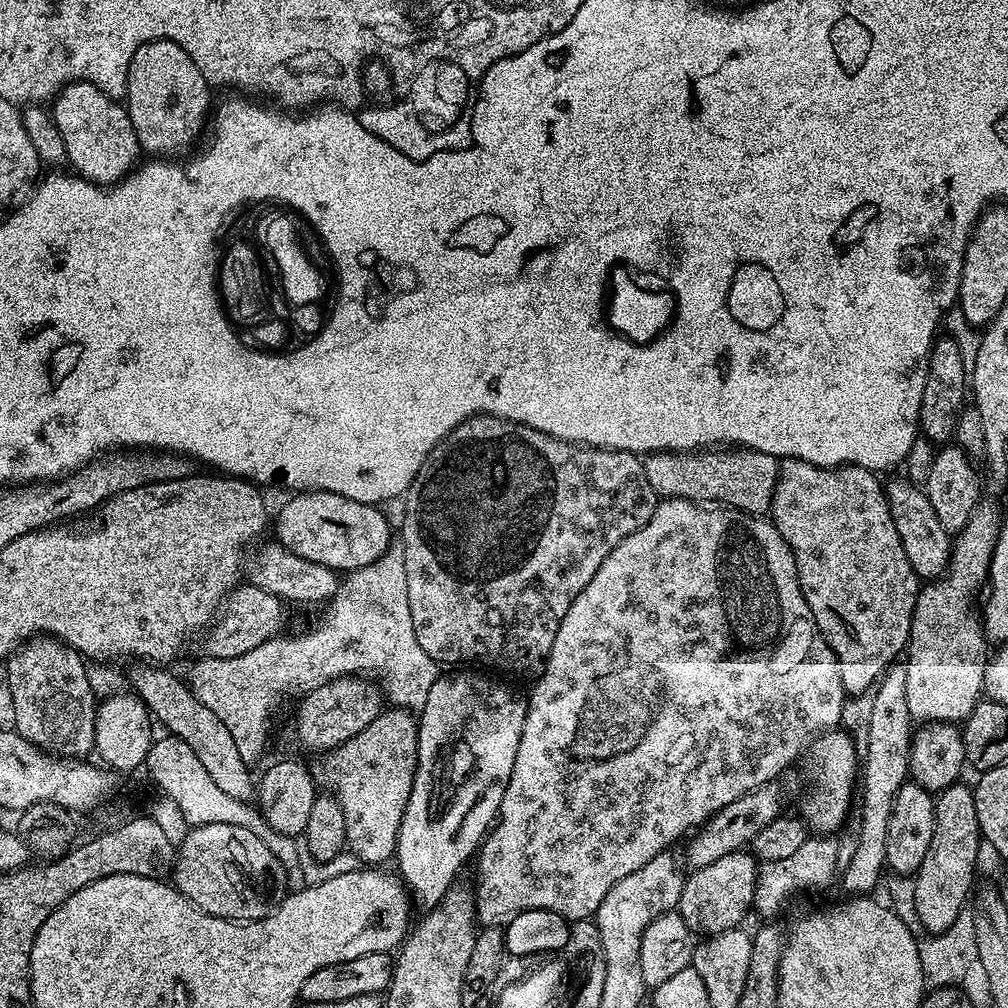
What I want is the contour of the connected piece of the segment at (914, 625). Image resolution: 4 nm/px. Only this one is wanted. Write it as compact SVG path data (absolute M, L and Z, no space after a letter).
M992 504L976 505L970 522L952 540L952 551L948 553L948 568L944 575L925 583L914 602L914 614L910 622L908 647L906 649L906 698L910 702L910 714L916 722L956 724L968 719L974 706L980 703L984 692L984 668L990 659L990 641L984 635L981 617L972 609L972 599L981 595L988 582L988 567L994 554L996 537L1000 534L1002 517Z

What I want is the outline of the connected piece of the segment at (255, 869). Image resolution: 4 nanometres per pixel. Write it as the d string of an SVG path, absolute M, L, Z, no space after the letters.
M198 825L189 827L184 836L184 841L179 841L174 852L174 867L170 873L174 881L174 887L183 896L187 896L206 914L217 916L223 920L247 922L261 920L270 915L276 909L279 901L286 895L287 875L282 868L282 862L278 862L255 834L236 825Z

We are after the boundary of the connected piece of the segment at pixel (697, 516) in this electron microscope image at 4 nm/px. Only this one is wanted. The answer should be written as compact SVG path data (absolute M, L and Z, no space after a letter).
M671 498L661 499L657 503L654 514L650 514L650 522L646 522L646 526L642 526L634 534L618 542L618 546L614 546L614 550L606 554L606 562L598 566L598 574L590 578L586 590L582 590L582 594L574 598L570 610L566 610L566 618L562 618L562 626L558 626L558 634L554 634L554 646L550 646L550 658L546 662L544 673L535 677L533 684L536 685L532 688L532 697L529 695L526 700L528 709L526 710L526 722L522 726L522 742L518 742L518 754L514 754L514 770L510 770L510 782L506 786L506 794L502 794L500 815L488 835L484 837L484 843L480 845L478 855L474 860L474 865L476 864L476 884L474 883L476 919L484 926L492 926L500 922L496 920L507 921L529 908L557 912L569 922L595 917L598 906L602 898L606 898L610 886L622 882L626 874L634 874L638 866L646 866L646 862L650 862L650 858L654 858L658 853L669 851L673 847L671 844L679 836L687 837L701 824L705 824L715 812L722 810L722 806L730 806L734 798L742 798L742 794L758 790L763 784L771 784L780 778L776 776L782 775L799 756L801 759L802 753L817 736L839 725L836 723L840 720L840 696L842 697L836 655L832 653L830 646L822 638L814 622L814 614L810 614L810 606L800 589L800 579L792 551L786 546L782 534L778 534L771 519L764 516L752 516L749 512L739 512L738 509L727 506L709 506L707 503L695 500L673 500Z

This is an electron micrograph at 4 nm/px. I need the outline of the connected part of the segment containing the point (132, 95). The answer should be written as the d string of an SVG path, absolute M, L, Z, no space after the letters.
M148 40L142 46L138 46L138 50L134 50L134 58L130 58L130 70L128 71L128 85L124 91L123 99L126 101L126 107L128 109L128 117L130 118L130 126L134 126L134 134L138 138L141 149L148 154L159 154L164 158L172 158L177 154L175 152L187 153L192 143L200 136L200 131L205 131L206 125L210 120L210 113L214 108L214 99L212 100L212 92L210 89L210 82L204 76L204 69L194 58L190 58L187 48L178 46L178 42L173 40Z

